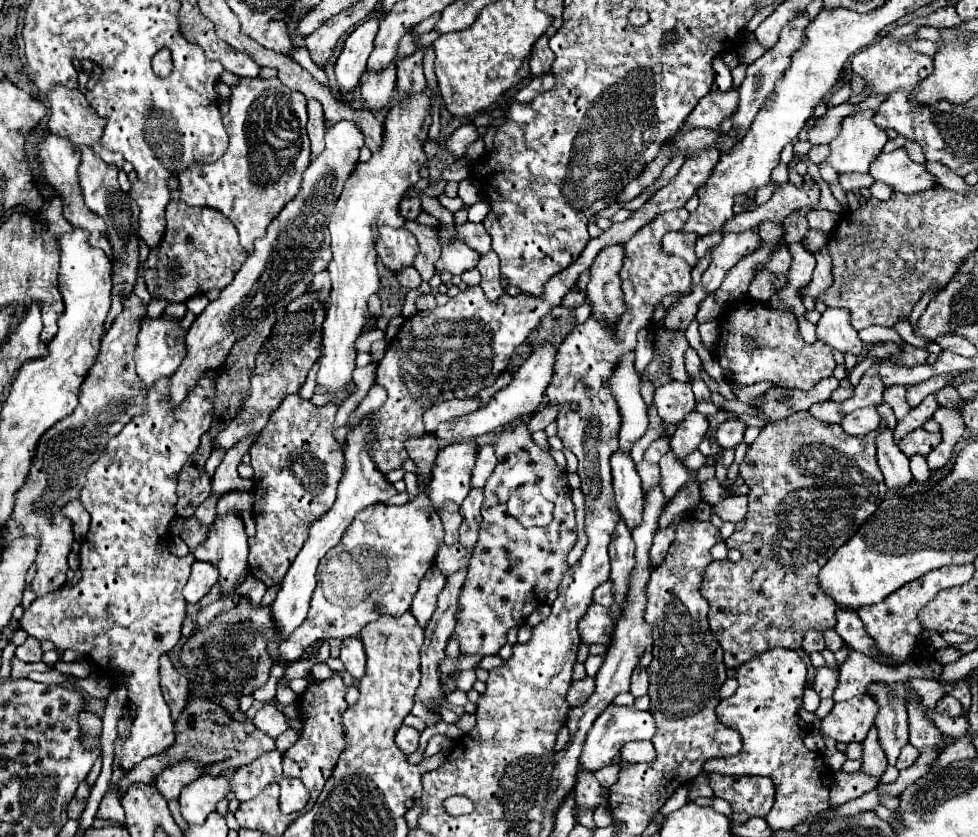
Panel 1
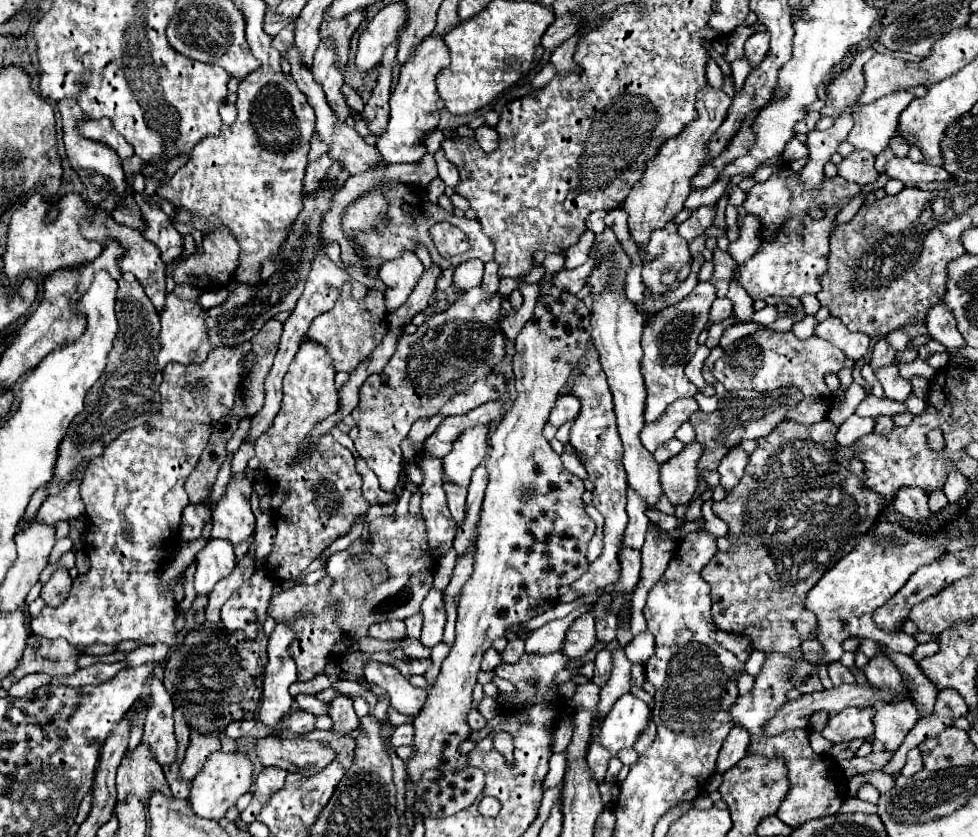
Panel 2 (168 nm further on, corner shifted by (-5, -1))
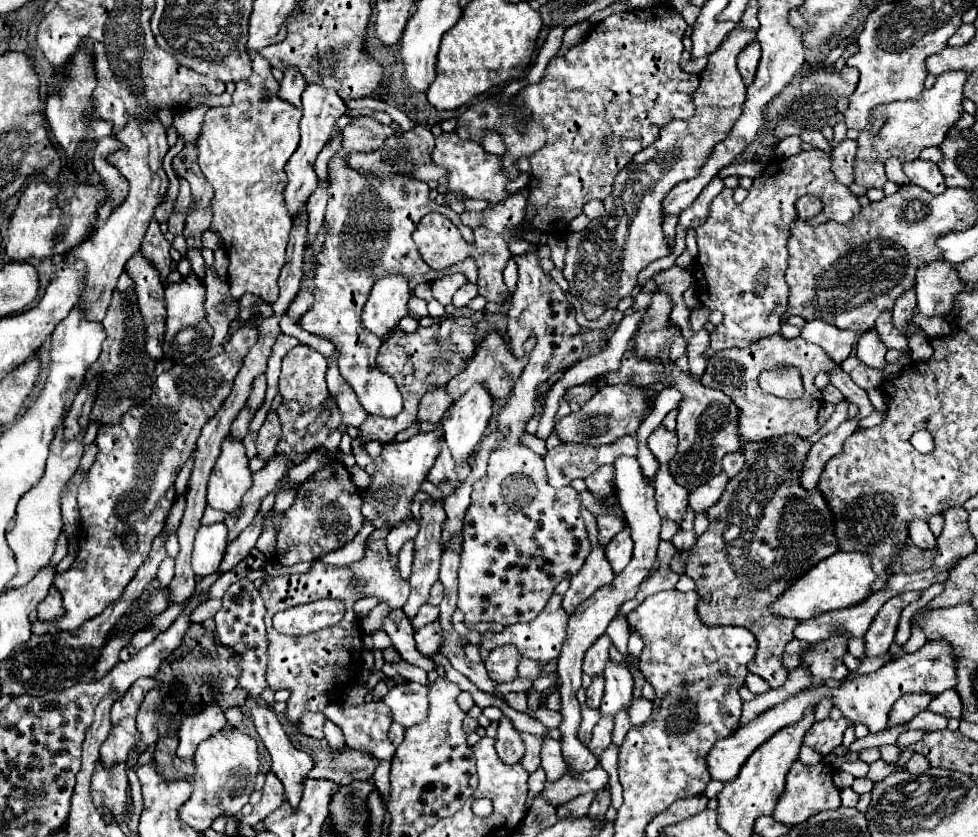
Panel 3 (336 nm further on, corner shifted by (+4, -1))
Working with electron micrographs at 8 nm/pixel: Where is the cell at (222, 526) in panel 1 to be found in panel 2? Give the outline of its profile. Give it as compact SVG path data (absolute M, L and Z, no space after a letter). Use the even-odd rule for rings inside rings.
M244 474L240 478L232 478L224 498L212 510L212 538L222 538L232 542L232 546L240 546L254 534L256 518L250 510L250 494L252 480Z

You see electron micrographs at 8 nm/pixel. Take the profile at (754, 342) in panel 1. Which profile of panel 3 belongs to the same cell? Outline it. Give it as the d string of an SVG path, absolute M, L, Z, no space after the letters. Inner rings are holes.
M775 334L775 336L761 338L759 342L747 346L747 348L727 348L727 350L721 350L719 354L715 354L707 362L707 370L701 376L701 384L707 388L725 392L739 408L739 440L741 440L741 444L763 442L767 438L781 438L783 434L795 434L795 436L807 438L821 428L817 424L817 412L823 406L823 396L821 396L821 390L813 384L813 380L819 372L825 372L831 368L837 368L837 364L831 362L831 358L827 358L827 354L819 346L803 340L801 336L787 340L781 334ZM781 362L795 366L803 376L805 394L797 400L788 400L767 394L757 384L757 378L763 370L775 370L775 366Z

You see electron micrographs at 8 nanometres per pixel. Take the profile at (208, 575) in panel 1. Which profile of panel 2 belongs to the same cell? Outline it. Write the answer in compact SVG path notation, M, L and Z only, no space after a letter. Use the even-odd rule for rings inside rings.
M212 540L208 542L198 554L196 554L196 574L194 574L194 588L198 596L208 596L212 592L212 588L216 586L216 582L220 582L222 578L226 578L232 570L234 570L234 548L230 542L226 540Z

